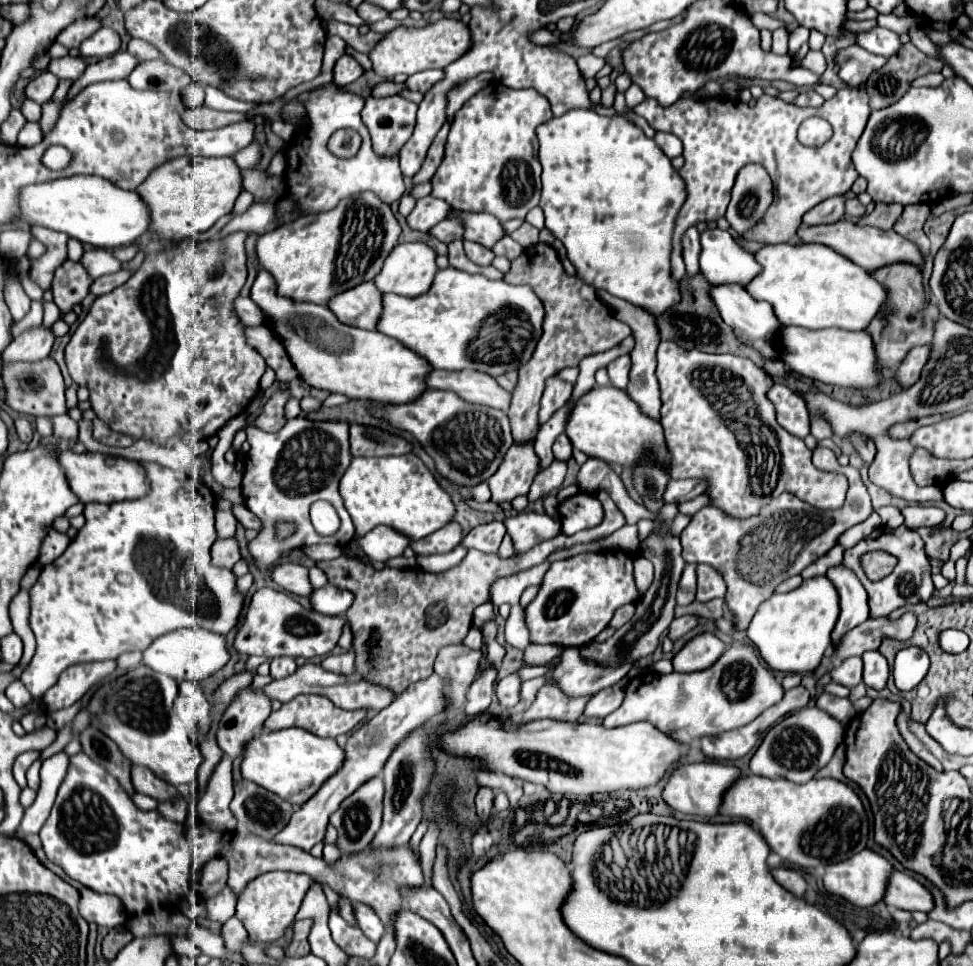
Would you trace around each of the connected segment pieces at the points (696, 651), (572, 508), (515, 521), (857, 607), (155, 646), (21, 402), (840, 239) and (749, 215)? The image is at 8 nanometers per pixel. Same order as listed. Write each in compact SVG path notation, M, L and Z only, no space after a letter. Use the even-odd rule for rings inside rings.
M704 632L688 640L682 650L672 658L676 672L696 672L712 666L726 650L726 644L712 632Z
M576 494L572 498L566 498L560 506L560 522L562 522L562 532L572 536L580 530L594 528L602 522L602 506L596 496L592 494Z
M520 512L516 516L508 516L504 524L514 540L516 552L524 552L534 544L560 534L558 522L554 522L546 514L536 514L536 512Z
M838 564L838 566L832 566L826 576L830 576L830 580L834 582L840 594L840 618L832 632L832 648L838 648L838 640L842 640L842 636L850 628L870 618L870 608L868 608L866 590L862 588L862 582L858 580L858 576L850 572L850 568L846 568L844 564Z
M184 628L176 630L170 634L164 634L156 638L144 652L142 652L142 662L166 676L172 676L176 682L182 680L192 680L192 682L202 682L210 674L218 672L226 662L230 654L226 650L224 636L218 636L216 632L204 630L204 628Z
M52 358L34 362L34 364L26 364L26 362L8 364L6 368L2 368L2 378L6 384L6 402L16 412L28 414L28 416L66 414L66 396L64 396L66 386L64 386L60 368Z
M838 220L834 224L822 224L822 226L800 226L798 236L802 242L810 244L824 244L836 250L838 254L850 258L854 264L862 266L868 272L874 272L878 268L884 268L888 264L912 264L918 268L924 268L924 254L920 248L910 242L908 238L902 238L894 230L880 230L880 228L870 228L870 226L856 226L854 222L848 220Z
M746 164L736 176L732 188L732 200L726 212L726 220L732 232L744 236L760 224L772 202L772 180L762 164Z

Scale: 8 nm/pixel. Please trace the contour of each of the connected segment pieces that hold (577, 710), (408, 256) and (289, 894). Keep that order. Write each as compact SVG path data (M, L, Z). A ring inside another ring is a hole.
M548 682L538 690L538 696L530 704L530 708L526 708L522 716L522 724L528 724L540 718L574 722L582 716L586 700L588 698L566 698L552 682Z
M404 242L384 260L382 272L376 276L374 284L380 292L414 298L430 290L436 272L436 252L428 244Z
M266 872L254 878L246 890L240 894L238 906L236 906L236 918L244 924L250 942L256 944L270 944L284 936L286 928L294 922L294 916L304 900L306 890L310 888L312 878L306 874L294 874L294 872Z

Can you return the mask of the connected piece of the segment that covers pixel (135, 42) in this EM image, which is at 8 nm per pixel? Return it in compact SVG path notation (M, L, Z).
M132 38L130 44L128 44L128 50L132 54L136 54L140 60L152 60L152 58L160 58L162 54L158 52L158 48L154 48L152 44L146 44L146 40L138 40L138 38Z

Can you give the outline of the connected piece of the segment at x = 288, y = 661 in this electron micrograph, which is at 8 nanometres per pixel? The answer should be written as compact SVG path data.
M280 656L280 658L274 658L274 660L270 662L270 676L272 676L274 680L292 676L296 670L298 670L298 664L296 664L296 660L290 658L290 656Z

